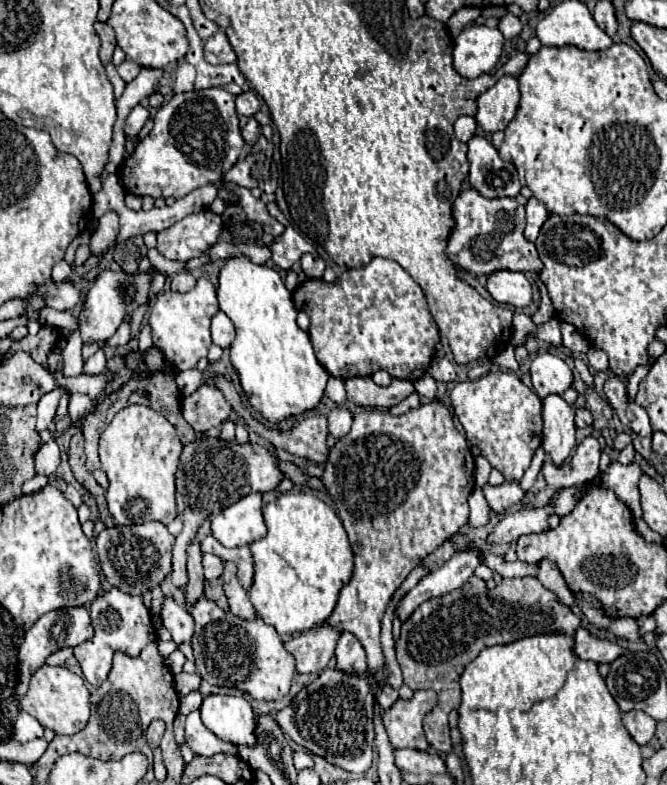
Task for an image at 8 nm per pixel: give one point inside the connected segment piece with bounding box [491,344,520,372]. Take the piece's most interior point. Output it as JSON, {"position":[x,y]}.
{"position":[505,359]}

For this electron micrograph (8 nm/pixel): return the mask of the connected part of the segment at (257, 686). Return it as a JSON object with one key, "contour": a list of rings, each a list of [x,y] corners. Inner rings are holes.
{"contour":[[[201,597],[195,605],[189,605],[187,611],[193,615],[197,625],[191,641],[195,667],[207,683],[237,687],[257,701],[277,701],[289,693],[295,675],[295,659],[285,651],[275,627],[263,623],[259,617],[243,621],[233,613],[219,609],[215,601],[207,601],[205,597]]]}

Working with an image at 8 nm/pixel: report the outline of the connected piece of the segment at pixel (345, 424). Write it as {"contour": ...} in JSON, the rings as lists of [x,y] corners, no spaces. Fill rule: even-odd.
{"contour":[[[337,407],[335,411],[331,411],[327,419],[329,419],[329,433],[333,433],[335,439],[341,439],[343,435],[347,435],[353,423],[353,415],[345,407]]]}

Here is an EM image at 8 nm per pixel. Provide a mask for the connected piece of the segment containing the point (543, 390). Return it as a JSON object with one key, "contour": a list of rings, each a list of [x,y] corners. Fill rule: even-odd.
{"contour":[[[541,353],[531,363],[531,381],[535,393],[545,399],[551,393],[561,395],[567,387],[571,387],[573,371],[559,355]]]}

